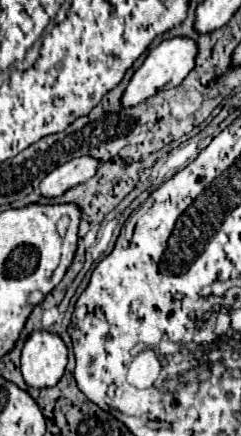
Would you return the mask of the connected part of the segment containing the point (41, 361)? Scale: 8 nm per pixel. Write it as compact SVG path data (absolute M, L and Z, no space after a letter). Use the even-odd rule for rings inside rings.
M34 331L22 349L22 375L28 387L54 387L66 369L68 349L64 341L48 331Z

